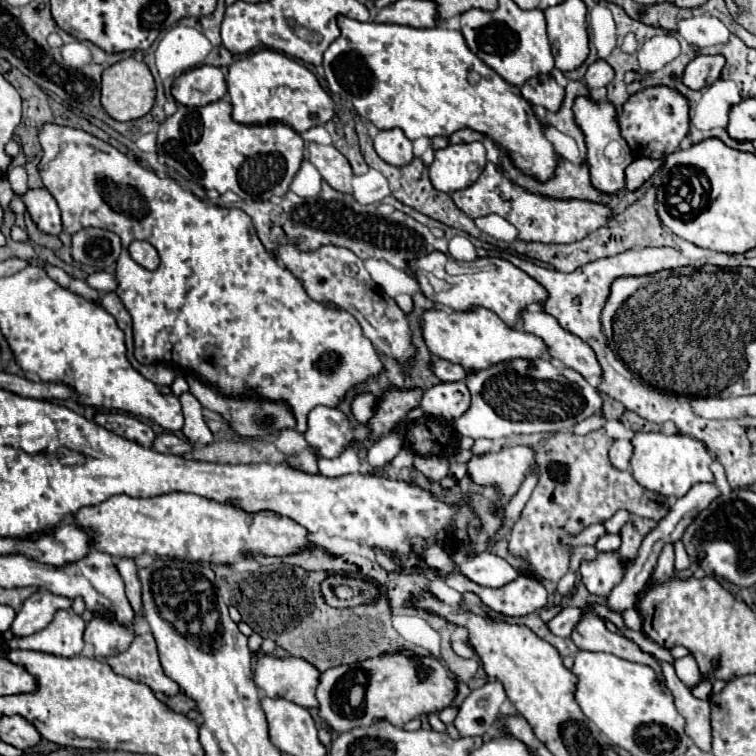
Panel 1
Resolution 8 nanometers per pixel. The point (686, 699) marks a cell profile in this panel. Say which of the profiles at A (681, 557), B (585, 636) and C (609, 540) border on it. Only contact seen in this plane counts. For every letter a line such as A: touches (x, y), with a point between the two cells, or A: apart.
A: apart
B: touches (661, 669)
C: apart

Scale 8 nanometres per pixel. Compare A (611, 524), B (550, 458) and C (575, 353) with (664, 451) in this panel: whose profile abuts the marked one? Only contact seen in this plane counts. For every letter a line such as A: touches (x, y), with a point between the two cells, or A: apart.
A: apart
B: touches (648, 488)
C: apart

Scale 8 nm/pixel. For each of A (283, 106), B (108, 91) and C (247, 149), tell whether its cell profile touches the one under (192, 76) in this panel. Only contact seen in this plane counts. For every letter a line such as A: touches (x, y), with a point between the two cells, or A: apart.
A: touches (226, 87)
B: apart
C: touches (201, 106)

